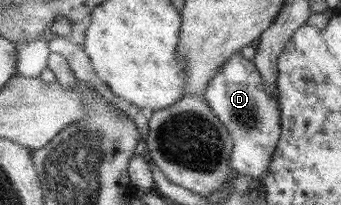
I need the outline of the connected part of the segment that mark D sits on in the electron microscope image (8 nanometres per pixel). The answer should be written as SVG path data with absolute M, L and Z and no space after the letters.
M241 53L234 54L222 67L205 90L206 102L216 116L228 127L234 138L232 168L238 176L262 179L271 167L280 142L280 105L267 90L263 75L253 60L246 60Z

